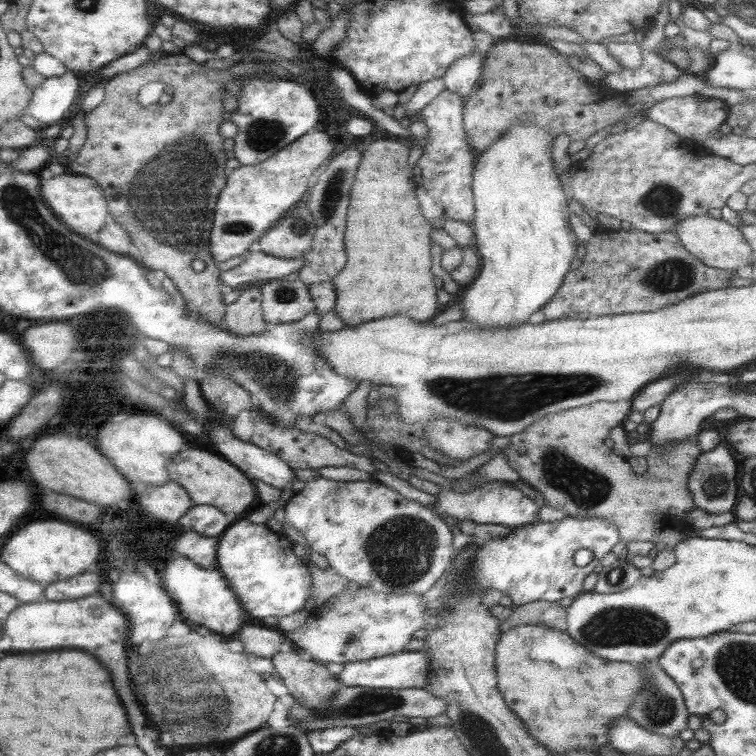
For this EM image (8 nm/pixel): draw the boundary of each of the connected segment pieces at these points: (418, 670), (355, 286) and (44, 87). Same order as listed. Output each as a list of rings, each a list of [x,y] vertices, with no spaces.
[[[403,650],[361,662],[347,662],[347,664],[343,664],[343,669],[336,679],[341,685],[363,688],[423,688],[427,684],[427,678],[429,678],[429,664],[431,661],[429,661],[427,653]]]
[[[378,139],[365,146],[362,151],[359,164],[355,170],[353,176],[353,182],[351,188],[349,188],[347,220],[344,224],[343,244],[346,256],[346,262],[344,266],[339,270],[339,273],[330,281],[333,286],[335,294],[334,299],[334,311],[339,318],[343,321],[345,326],[356,326],[369,320],[379,319],[379,317],[388,317],[393,315],[407,315],[411,317],[411,320],[419,323],[429,322],[441,309],[436,300],[436,289],[434,284],[434,276],[430,272],[430,263],[432,262],[432,256],[430,254],[431,239],[429,234],[433,230],[423,215],[420,213],[420,208],[417,206],[418,202],[415,198],[415,191],[409,183],[409,170],[407,169],[407,154],[409,154],[410,148],[405,144],[401,144],[391,139]]]
[[[65,70],[61,76],[44,78],[43,82],[31,90],[27,102],[27,114],[43,124],[43,129],[62,121],[77,96],[77,76]]]

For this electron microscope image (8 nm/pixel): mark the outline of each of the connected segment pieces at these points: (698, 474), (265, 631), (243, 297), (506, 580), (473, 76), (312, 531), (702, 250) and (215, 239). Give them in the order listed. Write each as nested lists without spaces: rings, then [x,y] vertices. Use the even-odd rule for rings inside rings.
[[[724,443],[715,444],[709,452],[700,453],[696,459],[689,478],[687,492],[691,494],[691,502],[697,510],[707,514],[723,514],[736,503],[740,491],[738,488],[739,459],[735,460],[729,446]]]
[[[243,626],[234,636],[240,641],[240,648],[248,656],[259,658],[271,658],[279,651],[283,633],[271,628],[259,628],[259,626]]]
[[[247,284],[240,288],[237,300],[223,310],[220,323],[222,330],[240,338],[258,336],[265,331],[259,286],[260,284]]]
[[[564,517],[559,521],[531,523],[511,529],[501,538],[489,540],[476,546],[473,557],[463,571],[461,584],[473,594],[493,589],[509,596],[516,607],[545,600],[559,601],[560,598],[575,598],[581,594],[583,579],[599,568],[599,560],[620,542],[619,533],[613,523],[599,517]],[[586,549],[593,553],[591,561],[578,567],[573,563],[573,554]]]
[[[474,49],[473,52],[461,56],[459,60],[449,66],[440,79],[447,92],[459,94],[464,99],[475,89],[481,70],[481,54],[479,54],[479,50]]]
[[[323,477],[312,479],[305,482],[303,488],[284,504],[283,512],[287,524],[305,538],[311,551],[327,560],[328,566],[337,575],[377,594],[423,594],[447,570],[453,558],[451,531],[447,523],[429,507],[402,497],[374,478],[367,481],[333,481]]]
[[[706,214],[681,218],[673,233],[677,235],[683,249],[708,268],[715,268],[719,271],[739,271],[753,262],[754,254],[739,229],[721,219],[709,217]]]
[[[313,128],[310,130],[311,132],[305,132],[303,136],[299,136],[275,154],[271,154],[263,162],[249,164],[249,166],[239,165],[226,175],[225,184],[213,208],[213,222],[207,236],[209,237],[209,255],[215,264],[225,262],[233,256],[241,256],[252,242],[257,242],[257,239],[273,227],[280,218],[283,218],[291,207],[301,203],[303,192],[309,187],[315,170],[327,162],[333,152],[331,136],[327,136],[325,132],[317,132]]]

